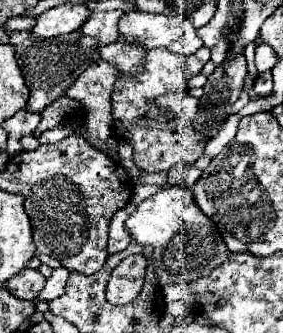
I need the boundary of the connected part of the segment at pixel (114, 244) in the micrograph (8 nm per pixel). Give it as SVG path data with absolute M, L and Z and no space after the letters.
M129 203L127 207L119 209L119 211L113 215L111 225L109 225L109 247L107 247L109 255L123 251L123 249L131 243L131 237L129 237L127 229L125 229L125 221L127 221L127 217L129 217L133 211L135 211L135 205Z

